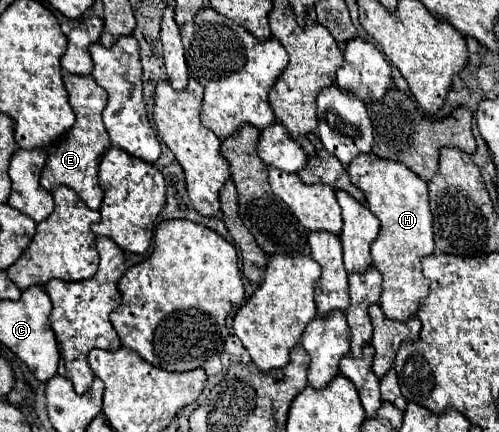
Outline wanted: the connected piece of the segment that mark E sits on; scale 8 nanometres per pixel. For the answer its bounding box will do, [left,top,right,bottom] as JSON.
[41,74,111,210]

